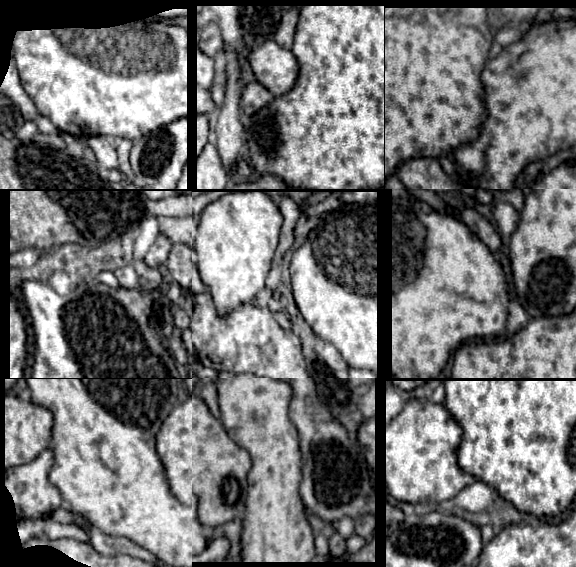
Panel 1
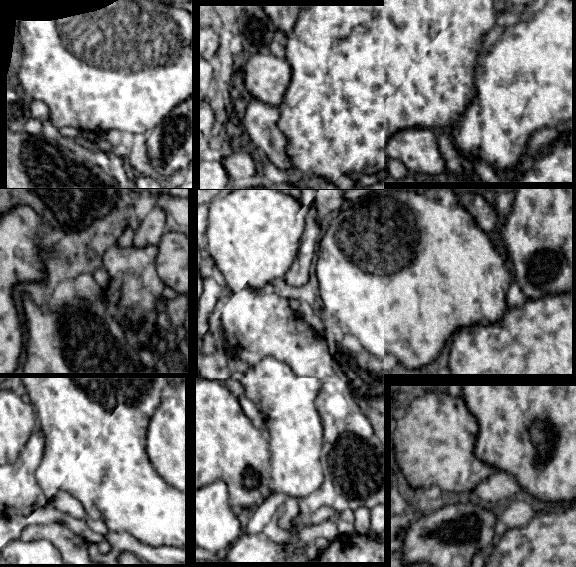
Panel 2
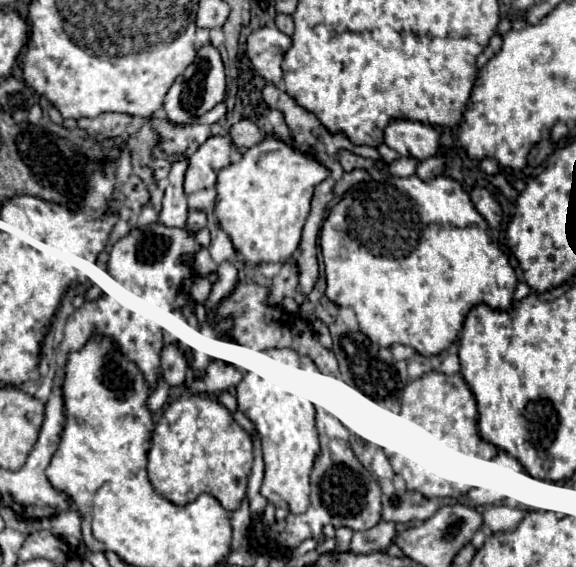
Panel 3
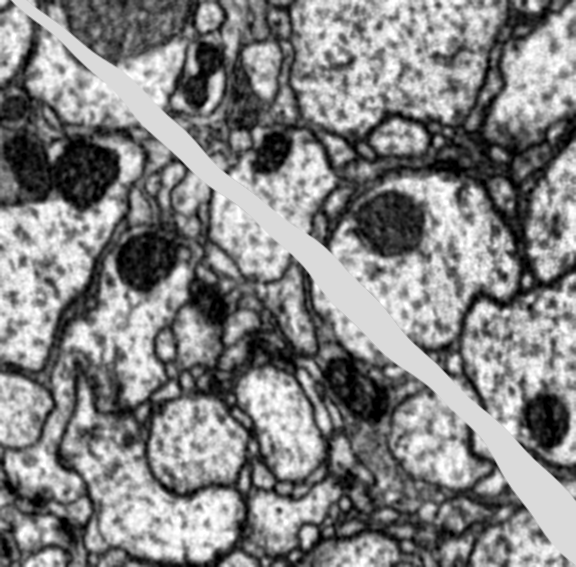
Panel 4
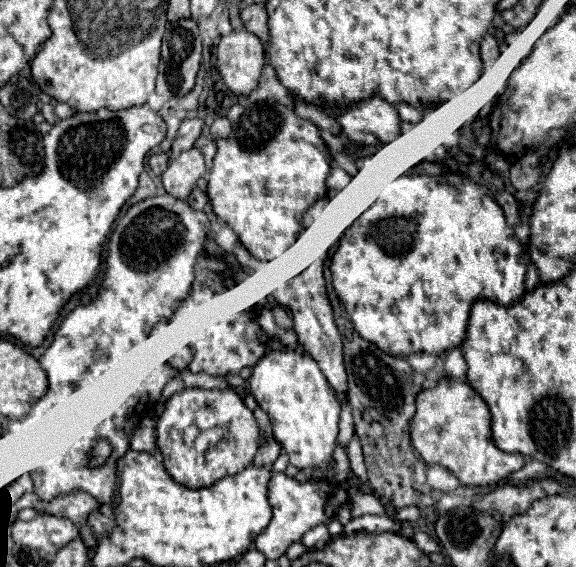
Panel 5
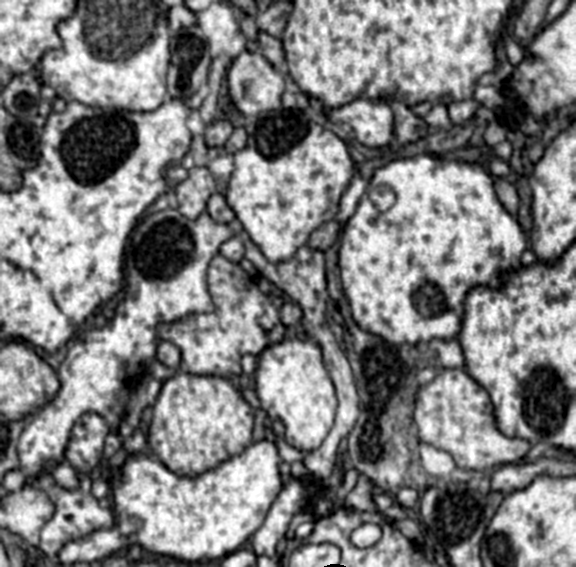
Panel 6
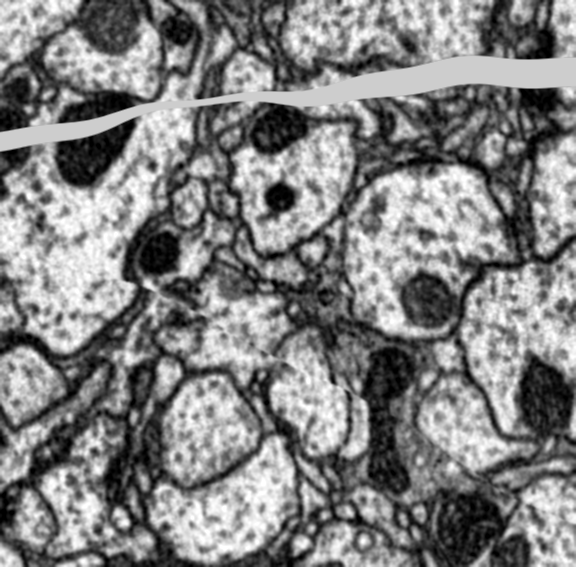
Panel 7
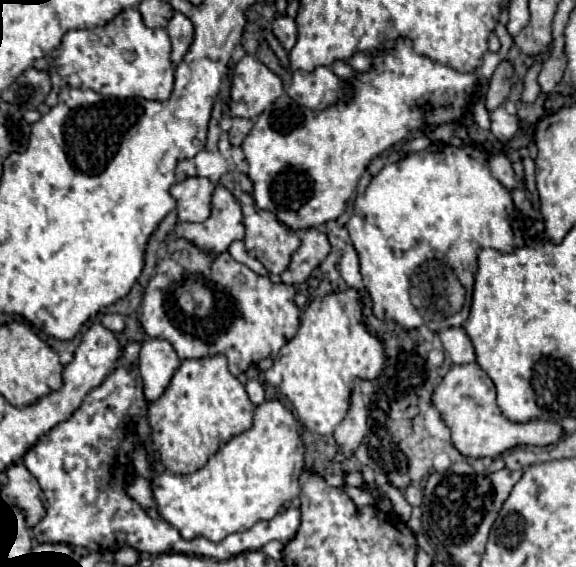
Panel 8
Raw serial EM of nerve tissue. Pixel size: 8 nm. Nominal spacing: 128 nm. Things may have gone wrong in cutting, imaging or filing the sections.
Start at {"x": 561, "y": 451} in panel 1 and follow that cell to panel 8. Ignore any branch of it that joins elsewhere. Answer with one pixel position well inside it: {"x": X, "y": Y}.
{"x": 557, "y": 327}

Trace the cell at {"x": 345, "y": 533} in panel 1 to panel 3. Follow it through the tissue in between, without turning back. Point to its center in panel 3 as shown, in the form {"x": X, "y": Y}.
{"x": 343, "y": 536}

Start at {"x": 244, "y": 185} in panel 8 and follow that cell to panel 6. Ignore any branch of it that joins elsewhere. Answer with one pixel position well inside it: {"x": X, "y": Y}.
{"x": 217, "y": 207}

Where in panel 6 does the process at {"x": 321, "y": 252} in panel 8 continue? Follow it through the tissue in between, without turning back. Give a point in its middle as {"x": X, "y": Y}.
{"x": 324, "y": 237}

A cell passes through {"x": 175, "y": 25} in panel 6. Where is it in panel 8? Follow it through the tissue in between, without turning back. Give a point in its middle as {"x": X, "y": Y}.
{"x": 156, "y": 14}

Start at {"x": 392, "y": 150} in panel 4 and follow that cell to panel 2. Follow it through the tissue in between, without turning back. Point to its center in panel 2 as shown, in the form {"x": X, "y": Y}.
{"x": 418, "y": 148}

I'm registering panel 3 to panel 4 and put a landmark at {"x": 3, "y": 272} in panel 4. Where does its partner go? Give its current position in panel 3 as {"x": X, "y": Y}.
{"x": 8, "y": 269}

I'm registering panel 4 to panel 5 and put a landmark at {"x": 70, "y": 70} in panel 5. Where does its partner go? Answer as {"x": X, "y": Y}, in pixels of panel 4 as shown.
{"x": 67, "y": 76}

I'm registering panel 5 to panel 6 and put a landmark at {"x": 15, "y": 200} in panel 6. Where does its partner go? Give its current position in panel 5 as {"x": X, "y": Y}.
{"x": 10, "y": 194}

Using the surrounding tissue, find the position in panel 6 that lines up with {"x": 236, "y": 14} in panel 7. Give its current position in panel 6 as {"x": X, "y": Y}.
{"x": 243, "y": 19}

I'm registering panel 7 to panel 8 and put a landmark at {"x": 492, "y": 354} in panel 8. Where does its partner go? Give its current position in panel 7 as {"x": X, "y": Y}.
{"x": 486, "y": 359}

